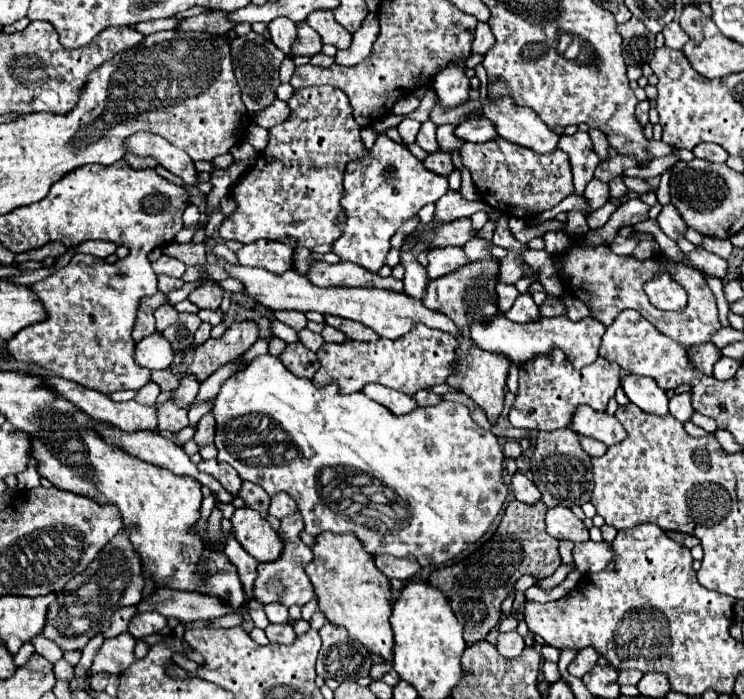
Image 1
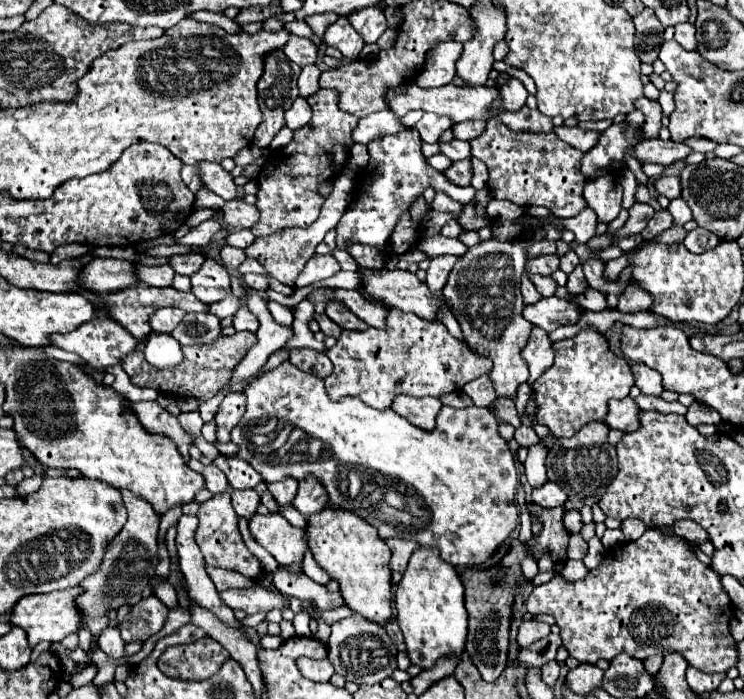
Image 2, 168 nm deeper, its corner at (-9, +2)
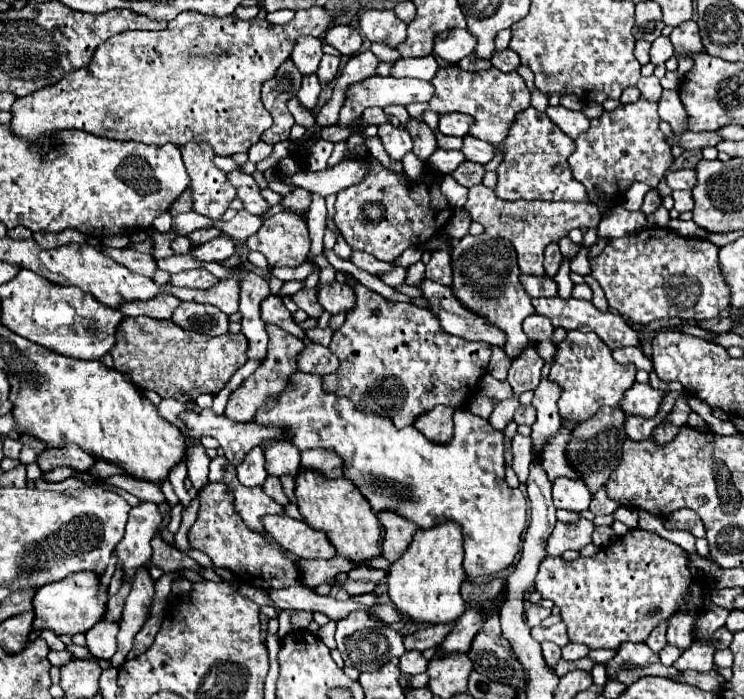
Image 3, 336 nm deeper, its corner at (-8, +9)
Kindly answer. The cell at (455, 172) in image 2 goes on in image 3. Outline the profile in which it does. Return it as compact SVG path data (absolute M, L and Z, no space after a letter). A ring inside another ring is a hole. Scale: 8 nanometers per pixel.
M470 160L462 162L462 164L452 172L452 176L456 178L456 182L462 184L462 186L466 186L466 188L472 188L472 186L480 184L482 178L484 178L484 174L486 174L484 166L476 164L476 162L470 162Z

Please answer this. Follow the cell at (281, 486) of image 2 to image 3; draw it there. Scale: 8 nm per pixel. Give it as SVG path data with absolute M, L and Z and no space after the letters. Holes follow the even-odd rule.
M274 442L264 448L266 456L266 470L272 476L296 476L298 466L300 466L300 452L294 448L294 444L286 442Z

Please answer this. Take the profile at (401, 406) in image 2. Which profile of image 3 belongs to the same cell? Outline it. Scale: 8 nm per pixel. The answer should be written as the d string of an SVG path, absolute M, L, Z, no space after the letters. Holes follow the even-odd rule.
M436 406L432 412L418 416L414 428L418 428L418 432L422 432L430 442L448 444L450 436L454 436L452 414L454 410L450 406Z

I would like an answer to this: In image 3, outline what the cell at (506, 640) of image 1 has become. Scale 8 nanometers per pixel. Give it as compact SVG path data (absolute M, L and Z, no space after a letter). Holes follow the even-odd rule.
M528 606L528 610L526 610L526 622L528 622L528 626L530 628L534 628L534 626L540 626L540 622L544 620L544 618L548 618L552 614L552 610L548 610L548 608L542 608L542 606Z

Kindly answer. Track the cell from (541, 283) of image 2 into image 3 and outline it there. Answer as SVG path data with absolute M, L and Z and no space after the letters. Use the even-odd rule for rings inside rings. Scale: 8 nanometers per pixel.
M484 184L470 188L468 202L464 208L472 214L472 220L476 220L484 226L484 230L490 236L496 234L496 236L508 238L518 254L520 272L534 274L534 276L546 274L542 268L542 254L550 242L558 242L560 238L568 236L568 232L574 228L580 228L580 230L596 228L602 220L600 210L590 202L540 202L540 200L504 202L504 200L496 198L494 190L486 188Z

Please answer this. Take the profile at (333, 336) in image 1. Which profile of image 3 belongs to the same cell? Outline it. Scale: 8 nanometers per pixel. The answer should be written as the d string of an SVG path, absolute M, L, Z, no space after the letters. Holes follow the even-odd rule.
M302 288L298 290L294 296L290 296L294 300L294 304L298 308L302 308L308 316L312 318L320 318L320 314L324 312L324 308L318 304L316 300L316 288Z

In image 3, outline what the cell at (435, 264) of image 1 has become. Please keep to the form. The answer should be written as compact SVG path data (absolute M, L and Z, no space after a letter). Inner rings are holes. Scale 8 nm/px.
M434 250L430 262L426 264L426 278L444 286L452 286L452 266L448 250Z

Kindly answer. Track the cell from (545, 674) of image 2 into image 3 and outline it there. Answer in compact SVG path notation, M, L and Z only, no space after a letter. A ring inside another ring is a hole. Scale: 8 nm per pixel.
M544 642L542 644L542 654L544 654L544 660L554 666L556 660L558 660L558 656L560 656L560 648L554 642Z

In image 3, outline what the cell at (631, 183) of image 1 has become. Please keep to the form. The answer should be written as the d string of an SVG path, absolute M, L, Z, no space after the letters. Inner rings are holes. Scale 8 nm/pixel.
M678 170L670 172L666 176L666 182L672 190L692 190L696 184L696 172L694 170Z

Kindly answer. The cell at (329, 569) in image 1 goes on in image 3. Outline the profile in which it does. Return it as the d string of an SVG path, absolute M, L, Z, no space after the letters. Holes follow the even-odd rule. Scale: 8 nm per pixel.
M298 470L294 480L296 480L294 498L300 514L312 528L326 532L330 542L336 546L338 556L356 562L380 556L382 526L376 514L372 512L370 504L366 504L366 498L356 490L352 480L346 480L344 476L338 480L326 480L326 476L318 476L318 472L310 470Z

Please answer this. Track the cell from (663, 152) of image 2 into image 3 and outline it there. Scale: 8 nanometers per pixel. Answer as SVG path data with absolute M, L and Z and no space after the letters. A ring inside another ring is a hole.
M684 132L676 140L686 150L696 150L696 148L706 148L706 146L716 146L718 142L722 142L722 136L718 132Z

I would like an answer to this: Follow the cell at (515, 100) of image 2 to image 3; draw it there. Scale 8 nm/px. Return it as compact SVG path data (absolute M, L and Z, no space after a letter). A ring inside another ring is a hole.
M450 64L448 68L438 68L436 76L430 80L434 86L434 98L426 104L408 104L406 110L412 118L422 118L424 110L434 110L438 114L450 114L450 112L462 112L474 118L474 126L469 134L488 142L488 144L500 144L512 122L514 116L530 106L530 90L526 88L522 76L518 72L500 72L498 68L480 70L480 72L468 72L462 70L458 64Z

